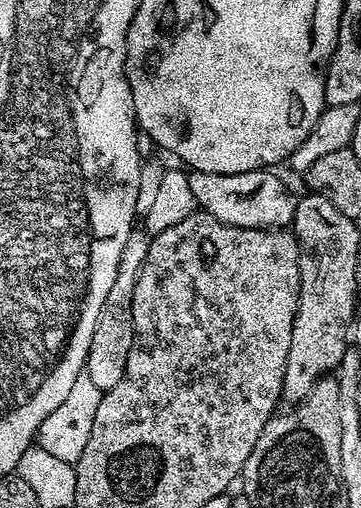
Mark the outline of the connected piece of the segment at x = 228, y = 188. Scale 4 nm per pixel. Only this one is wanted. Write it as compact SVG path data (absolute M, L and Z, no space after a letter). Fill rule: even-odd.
M263 168L251 169L245 173L188 173L191 190L194 191L197 206L203 212L214 215L227 225L237 225L247 229L275 229L288 227L296 219L295 196L284 190L284 181L275 177L275 172Z

